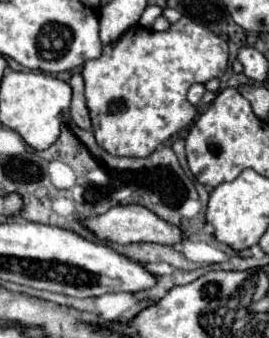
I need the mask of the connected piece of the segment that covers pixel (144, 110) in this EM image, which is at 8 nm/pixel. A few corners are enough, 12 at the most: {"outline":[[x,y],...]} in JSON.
{"outline":[[139,25],[83,65],[97,143],[149,157],[195,121],[227,41]]}

